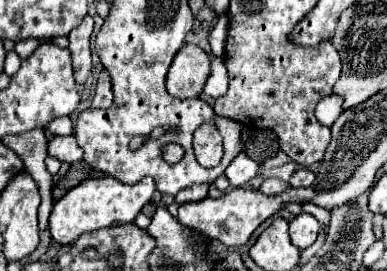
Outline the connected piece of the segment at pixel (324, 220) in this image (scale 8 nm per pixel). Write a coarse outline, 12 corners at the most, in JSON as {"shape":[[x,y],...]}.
{"shape":[[303,205],[303,211],[317,217],[323,231],[329,227],[329,211],[315,207]]}

